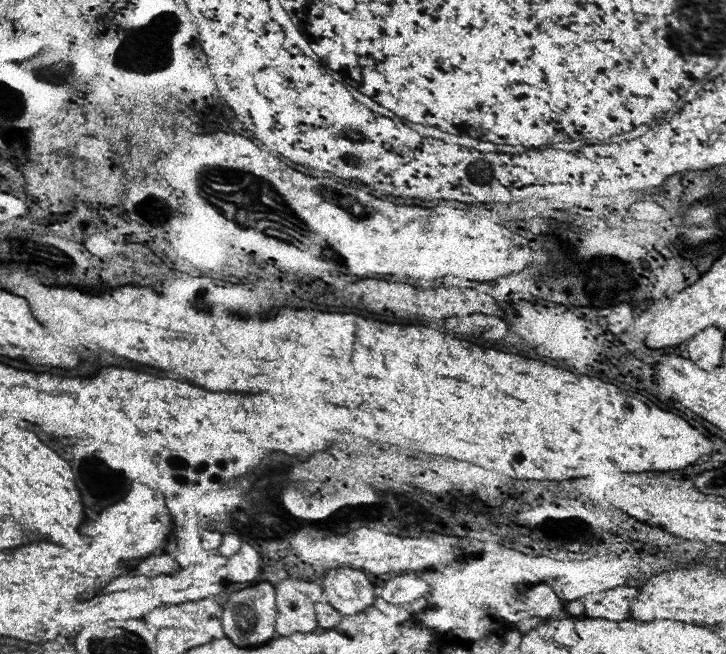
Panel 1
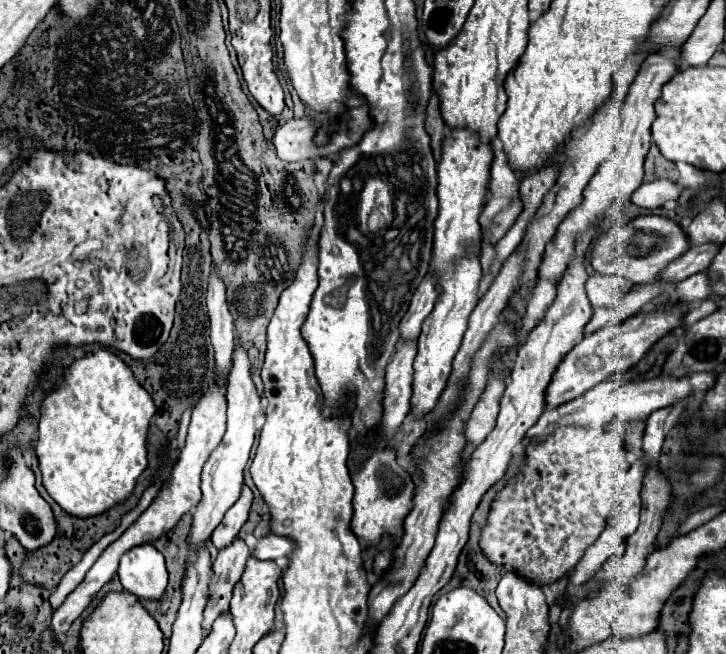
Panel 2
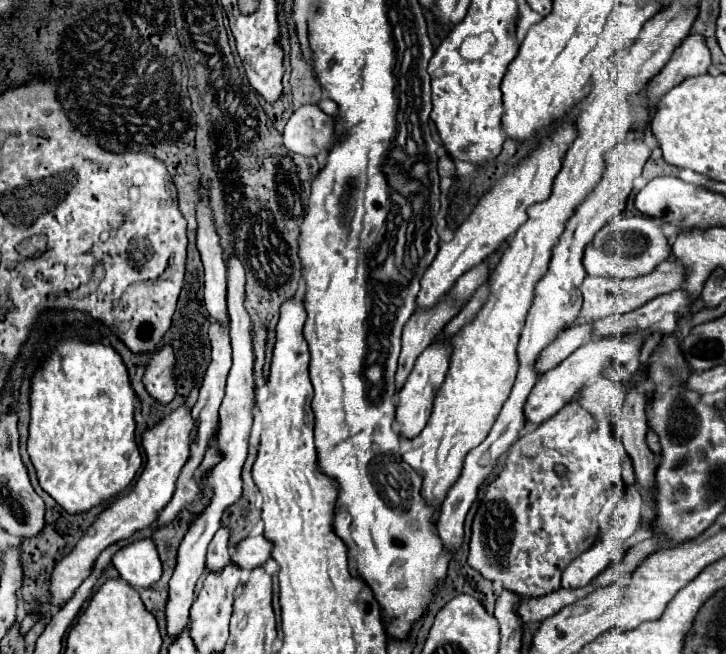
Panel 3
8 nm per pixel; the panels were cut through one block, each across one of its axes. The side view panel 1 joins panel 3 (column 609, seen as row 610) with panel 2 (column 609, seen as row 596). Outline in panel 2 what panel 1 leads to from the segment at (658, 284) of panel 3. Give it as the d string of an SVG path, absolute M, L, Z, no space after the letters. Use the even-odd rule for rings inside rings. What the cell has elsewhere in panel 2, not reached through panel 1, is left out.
M592 274L586 282L586 296L592 304L592 308L600 306L616 306L622 296L632 292L634 282L620 278L620 276L602 276L602 274Z

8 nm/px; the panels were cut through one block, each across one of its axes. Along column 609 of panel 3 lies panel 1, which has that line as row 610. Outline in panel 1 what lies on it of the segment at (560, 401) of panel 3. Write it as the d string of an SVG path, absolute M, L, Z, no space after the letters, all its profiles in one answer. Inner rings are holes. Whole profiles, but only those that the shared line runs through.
M338 568L322 580L326 600L344 616L366 612L376 602L376 586L352 568Z

